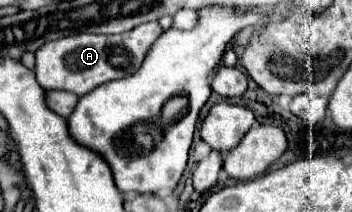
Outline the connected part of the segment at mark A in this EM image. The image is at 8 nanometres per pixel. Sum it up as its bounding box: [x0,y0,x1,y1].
[36,21,164,95]

